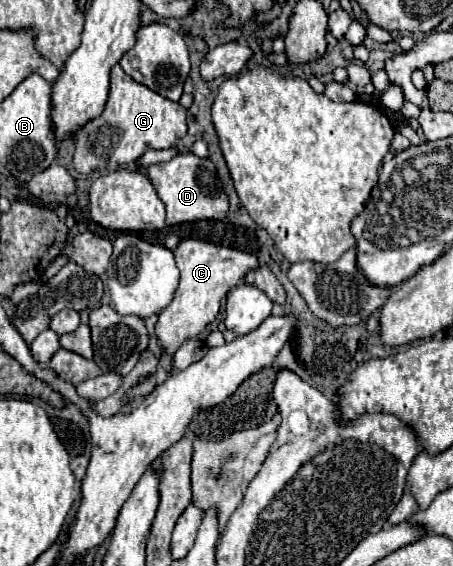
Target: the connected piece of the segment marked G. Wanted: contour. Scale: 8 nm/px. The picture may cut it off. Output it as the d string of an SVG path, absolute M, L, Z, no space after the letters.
M114 65L110 75L110 95L104 111L74 133L74 169L84 175L98 169L114 171L136 161L148 149L174 147L184 135L186 109L180 103L158 95L146 85L136 83L122 71L120 65Z

